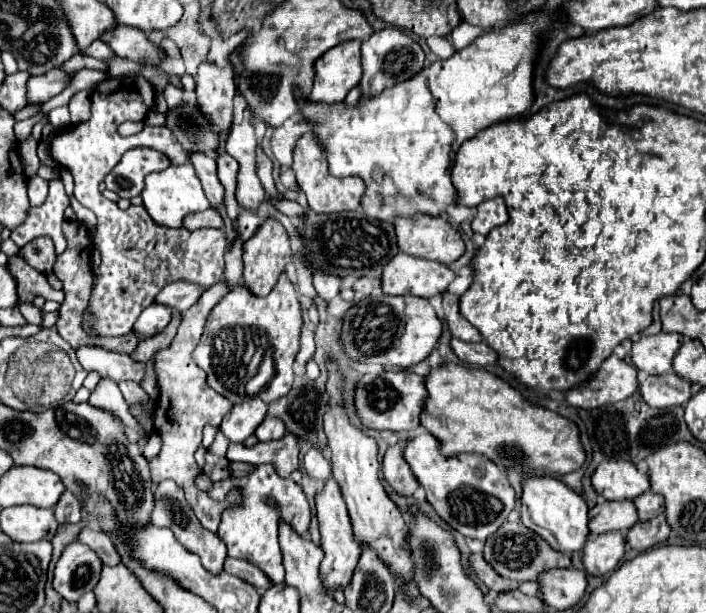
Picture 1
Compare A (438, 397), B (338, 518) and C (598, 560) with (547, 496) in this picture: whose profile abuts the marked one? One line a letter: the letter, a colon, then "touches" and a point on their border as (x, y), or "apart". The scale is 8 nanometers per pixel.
A: touches (543, 475)
B: apart
C: touches (585, 543)

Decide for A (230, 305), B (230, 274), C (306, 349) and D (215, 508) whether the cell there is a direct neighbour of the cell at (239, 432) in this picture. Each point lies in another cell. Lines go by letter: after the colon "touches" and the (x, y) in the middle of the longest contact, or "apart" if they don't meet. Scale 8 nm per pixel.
A: touches (252, 396)
B: apart
C: apart
D: touches (225, 415)

